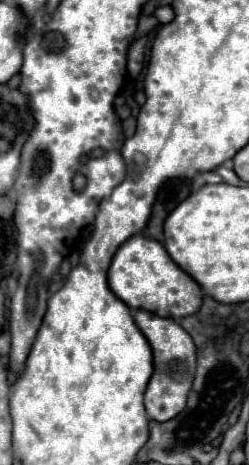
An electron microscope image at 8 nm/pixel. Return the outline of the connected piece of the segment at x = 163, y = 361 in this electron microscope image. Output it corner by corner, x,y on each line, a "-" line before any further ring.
137,311
135,323
147,337
155,359
155,373
145,391
145,409
155,421
169,421
185,409
187,395
195,377
195,343
189,333
173,319
163,319
149,311

